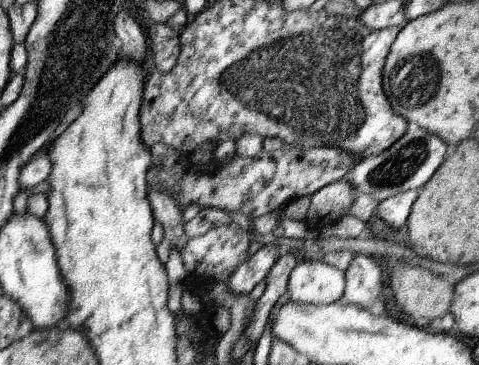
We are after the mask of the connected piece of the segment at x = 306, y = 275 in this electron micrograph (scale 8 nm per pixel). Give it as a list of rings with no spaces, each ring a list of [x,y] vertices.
[[[316,261],[300,262],[288,278],[290,300],[301,304],[328,305],[342,299],[346,274],[342,269]]]

